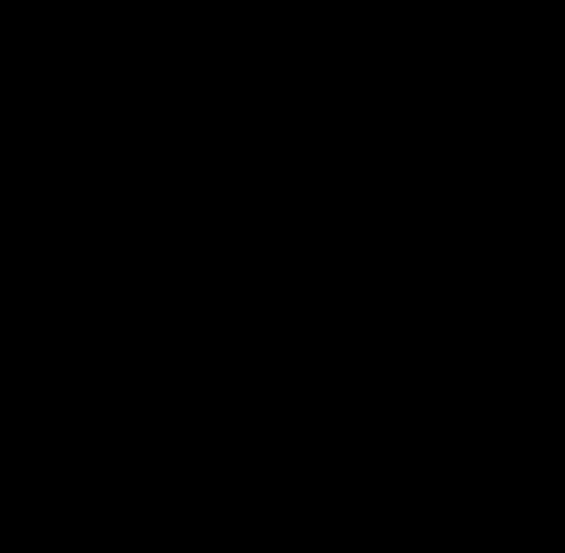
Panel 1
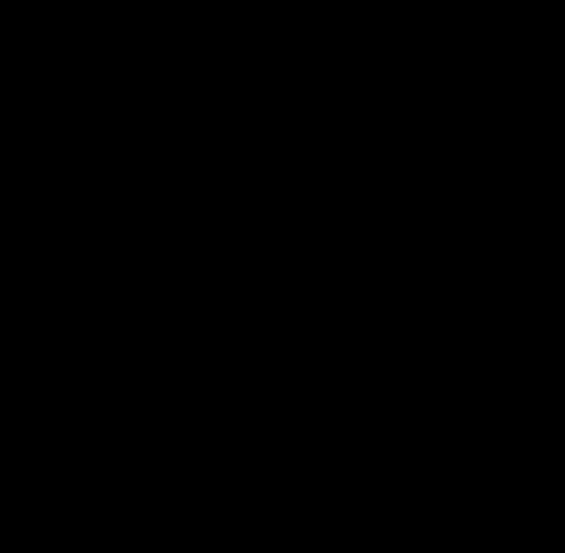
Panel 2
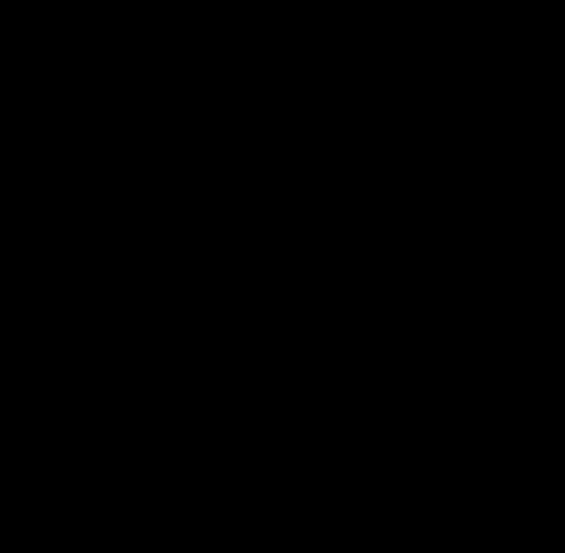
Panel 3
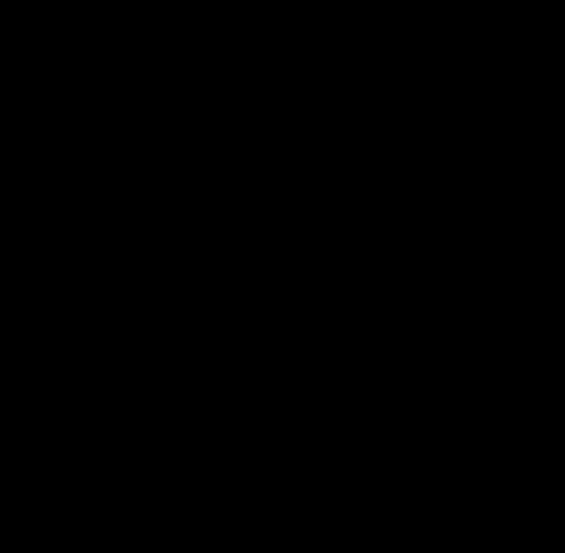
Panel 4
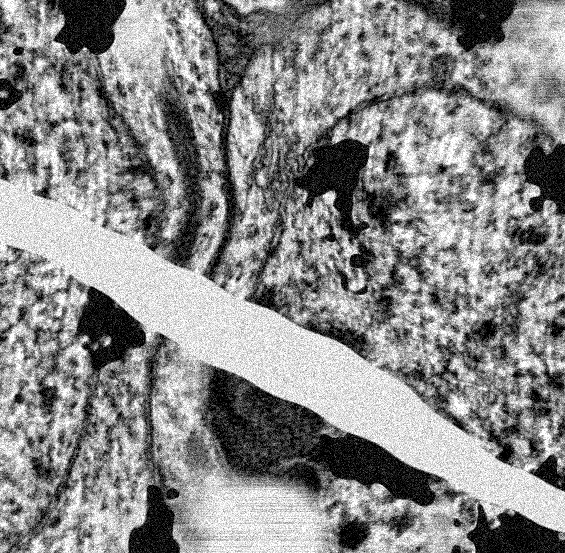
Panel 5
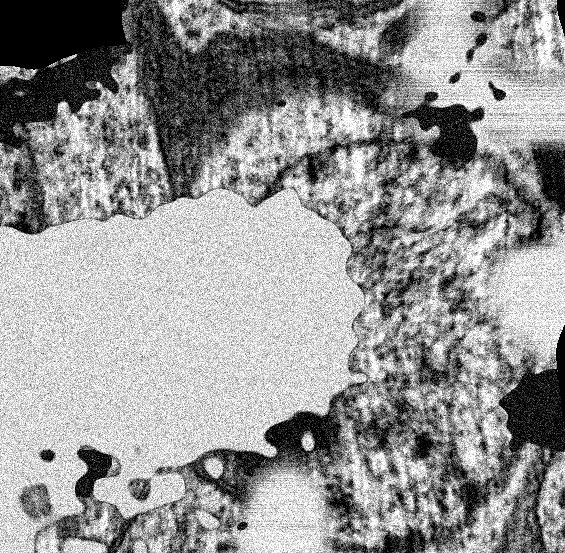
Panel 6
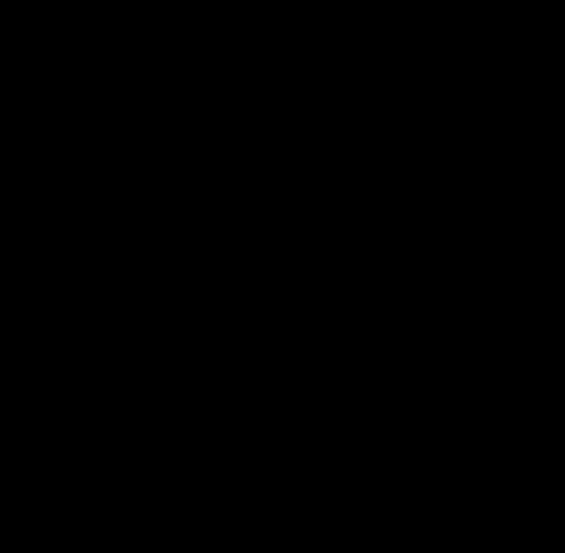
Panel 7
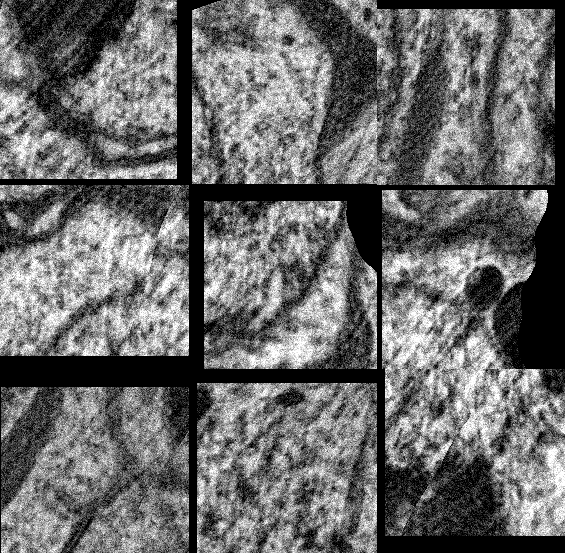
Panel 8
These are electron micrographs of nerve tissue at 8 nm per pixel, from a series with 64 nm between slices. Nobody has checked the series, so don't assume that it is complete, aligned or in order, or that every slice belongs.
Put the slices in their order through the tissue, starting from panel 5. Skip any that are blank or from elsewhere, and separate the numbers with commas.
5, 8, 6

